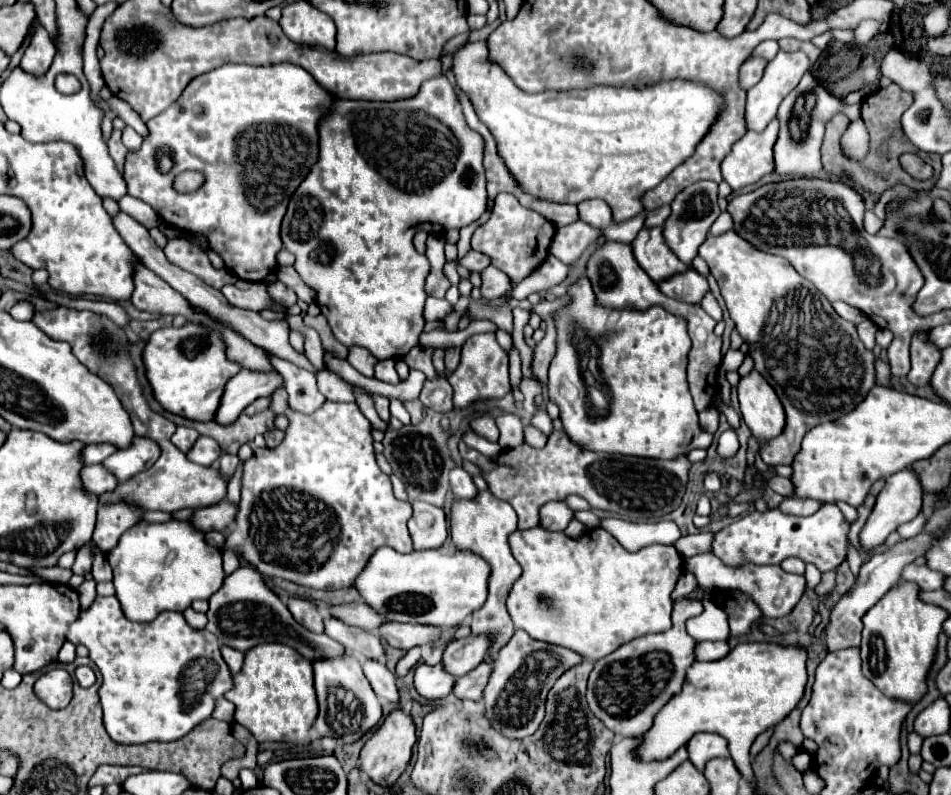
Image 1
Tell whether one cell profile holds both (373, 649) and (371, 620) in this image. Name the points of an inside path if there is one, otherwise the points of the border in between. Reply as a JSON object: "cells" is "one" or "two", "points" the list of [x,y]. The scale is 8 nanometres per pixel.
{"cells":"two","points":[[327,613],[330,613],[332,616],[337,617],[337,619],[342,619],[349,625],[357,626],[361,629],[366,629],[371,633],[376,632]]}

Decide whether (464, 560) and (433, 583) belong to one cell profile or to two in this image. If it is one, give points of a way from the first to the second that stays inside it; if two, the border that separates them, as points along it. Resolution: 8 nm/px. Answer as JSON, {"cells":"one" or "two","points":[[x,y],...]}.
{"cells":"one","points":[[446,567]]}

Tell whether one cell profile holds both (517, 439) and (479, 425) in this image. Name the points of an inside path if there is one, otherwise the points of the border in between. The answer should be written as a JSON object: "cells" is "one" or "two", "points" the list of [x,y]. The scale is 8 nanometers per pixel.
{"cells":"two","points":[[495,415],[496,425],[500,432],[498,443]]}

